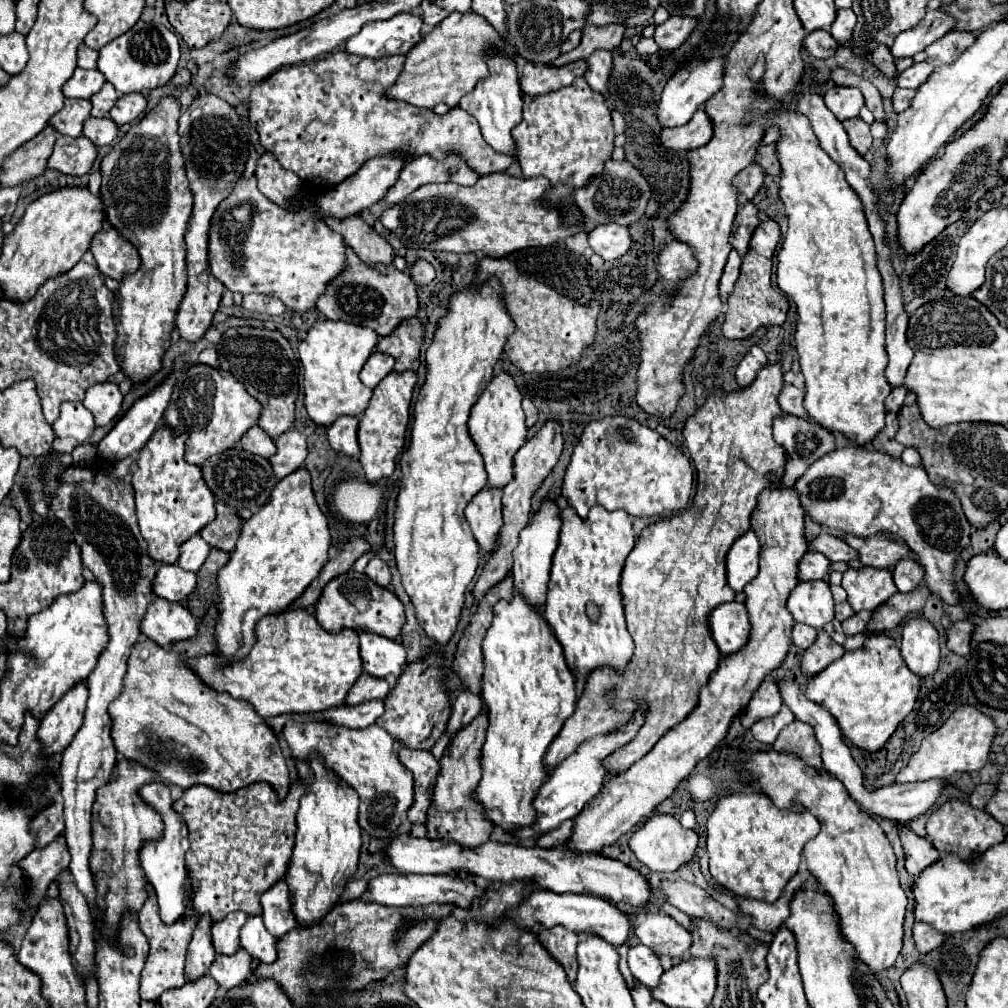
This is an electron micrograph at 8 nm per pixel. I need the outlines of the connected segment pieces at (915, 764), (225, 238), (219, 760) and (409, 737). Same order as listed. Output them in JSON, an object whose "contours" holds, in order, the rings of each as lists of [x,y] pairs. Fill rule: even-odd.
{"contours":[[[[975,706],[957,708],[939,730],[923,738],[919,750],[911,756],[909,764],[897,774],[895,784],[943,778],[943,776],[953,776],[957,772],[981,770],[987,762],[993,738],[995,738],[995,724],[991,718],[981,714]]],[[[241,176],[211,218],[209,270],[231,292],[267,294],[301,314],[315,306],[325,284],[341,268],[345,268],[345,242],[325,222],[317,220],[312,203],[297,214],[279,208],[259,192],[255,176]],[[237,208],[247,210],[245,220],[235,218]]],[[[151,640],[133,644],[127,674],[123,678],[123,690],[109,704],[109,716],[115,750],[127,760],[137,760],[153,768],[167,784],[177,784],[183,790],[203,784],[219,792],[233,792],[255,782],[267,782],[277,792],[279,800],[289,792],[291,780],[287,762],[279,746],[279,738],[271,732],[267,720],[261,718],[249,702],[209,688],[189,668],[183,656],[173,650],[165,650]]],[[[429,656],[423,662],[407,664],[405,672],[397,680],[397,686],[385,698],[383,716],[377,718],[377,724],[407,748],[431,750],[445,732],[451,714],[451,702],[441,686],[443,672],[439,664],[441,664],[439,656]]]]}

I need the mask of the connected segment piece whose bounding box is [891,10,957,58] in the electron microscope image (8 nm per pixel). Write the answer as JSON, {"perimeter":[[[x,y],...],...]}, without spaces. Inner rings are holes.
{"perimeter":[[[927,10],[925,18],[917,24],[917,28],[903,32],[897,36],[891,52],[895,58],[899,56],[915,56],[917,52],[925,50],[937,38],[945,36],[955,28],[955,18],[945,14],[943,10]]]}

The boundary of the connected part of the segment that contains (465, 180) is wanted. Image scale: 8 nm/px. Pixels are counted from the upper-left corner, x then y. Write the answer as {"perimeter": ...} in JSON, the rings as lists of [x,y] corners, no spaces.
{"perimeter":[[[449,152],[449,156],[445,156],[443,160],[435,160],[431,156],[419,156],[415,160],[411,160],[397,184],[387,192],[387,196],[383,198],[389,206],[399,204],[401,200],[405,200],[413,190],[431,184],[431,182],[455,182],[455,184],[463,184],[463,186],[473,186],[477,182],[479,174],[473,172],[467,162],[463,160],[463,156],[459,156],[457,152]]]}

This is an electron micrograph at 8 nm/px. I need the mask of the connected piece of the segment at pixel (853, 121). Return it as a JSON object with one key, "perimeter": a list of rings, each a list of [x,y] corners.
{"perimeter":[[[849,118],[843,120],[843,128],[849,134],[851,146],[857,150],[857,154],[865,156],[865,152],[871,148],[871,134],[869,134],[869,124],[865,124],[861,118]]]}

